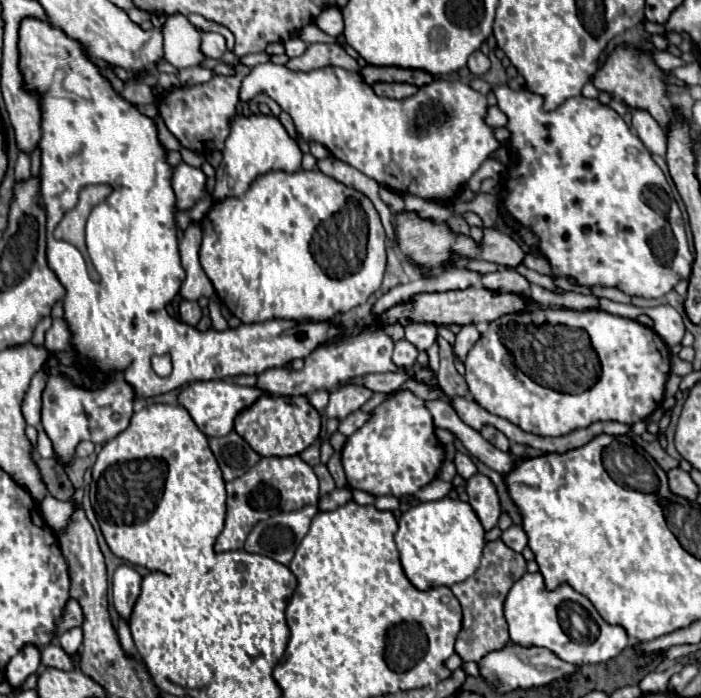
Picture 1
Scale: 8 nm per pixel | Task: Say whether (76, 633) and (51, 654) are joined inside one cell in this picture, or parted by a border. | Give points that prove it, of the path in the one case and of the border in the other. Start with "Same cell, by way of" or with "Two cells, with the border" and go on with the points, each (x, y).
Two cells, with the border (56, 641), (57, 644), (60, 644), (60, 647), (62, 647), (62, 649), (65, 650), (65, 652), (69, 654), (70, 657), (78, 657)

